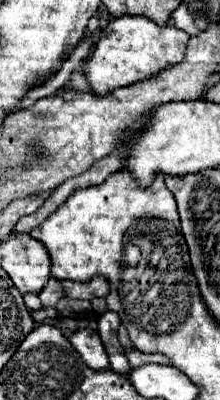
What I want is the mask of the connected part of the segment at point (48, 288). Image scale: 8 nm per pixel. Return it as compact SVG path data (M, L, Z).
M51 276L49 278L49 282L45 284L45 288L43 288L43 292L39 294L39 300L43 302L43 306L47 308L47 306L55 306L57 302L59 302L59 298L63 296L63 286Z

